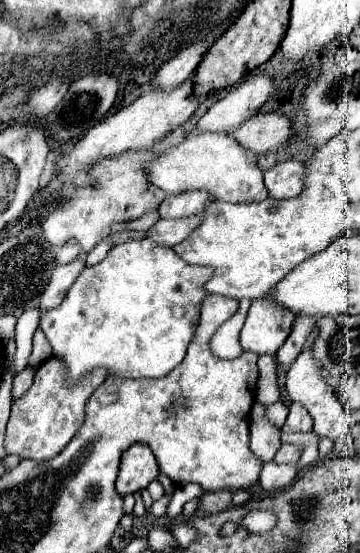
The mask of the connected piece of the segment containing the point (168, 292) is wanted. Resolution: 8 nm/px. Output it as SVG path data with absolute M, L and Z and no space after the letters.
M151 240L117 244L103 262L83 268L61 306L41 314L39 326L51 344L53 358L65 364L67 378L75 384L97 368L107 370L107 376L161 378L185 358L187 346L199 324L201 302L207 296L203 286L213 272L213 268L187 264L173 248L161 248L151 244Z

